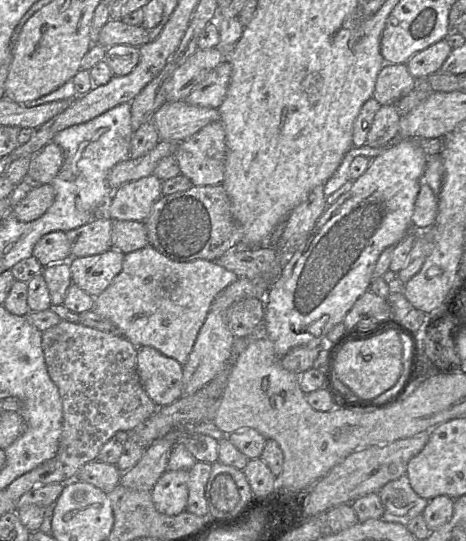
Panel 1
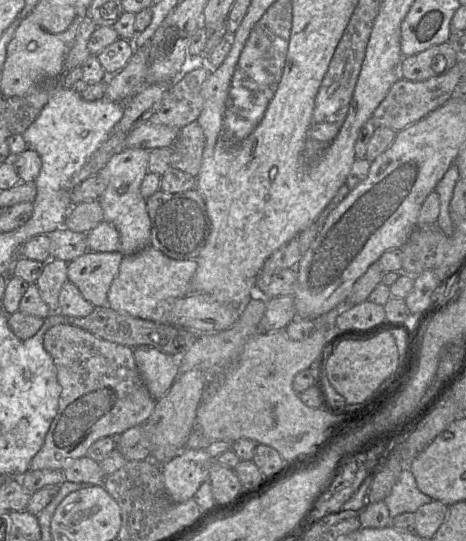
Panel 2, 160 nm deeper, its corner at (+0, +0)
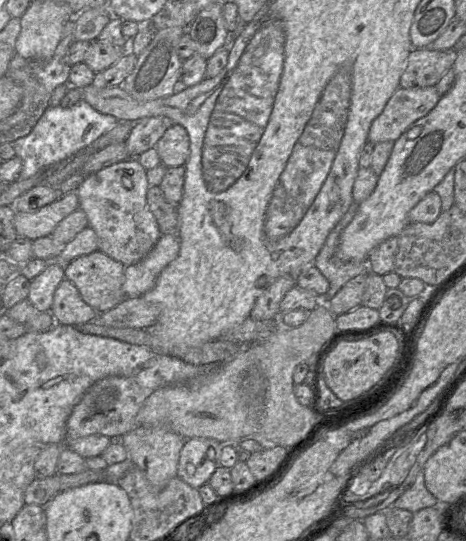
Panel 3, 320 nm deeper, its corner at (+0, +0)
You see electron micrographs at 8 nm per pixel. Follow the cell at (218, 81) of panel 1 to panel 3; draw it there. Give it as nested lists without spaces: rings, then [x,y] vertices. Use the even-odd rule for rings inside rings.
[[[165,116],[146,117],[136,121],[125,141],[130,158],[137,158],[146,150],[156,147],[158,140],[174,122]]]

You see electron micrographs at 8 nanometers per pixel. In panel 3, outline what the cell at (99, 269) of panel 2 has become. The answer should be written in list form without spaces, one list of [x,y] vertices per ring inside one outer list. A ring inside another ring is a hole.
[[[97,250],[65,263],[64,277],[77,288],[87,305],[92,307],[98,314],[102,314],[113,309],[126,299],[123,292],[124,269],[125,266],[120,262]]]

